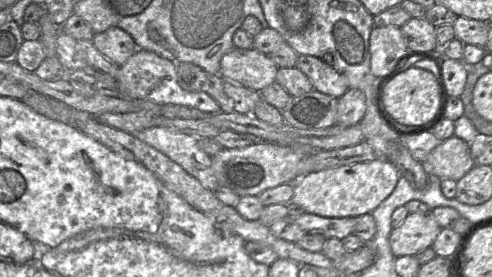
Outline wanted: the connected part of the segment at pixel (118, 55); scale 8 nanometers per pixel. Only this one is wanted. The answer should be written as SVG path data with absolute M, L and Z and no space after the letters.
M117 26L94 34L92 43L107 59L118 66L123 65L137 50L131 35Z

